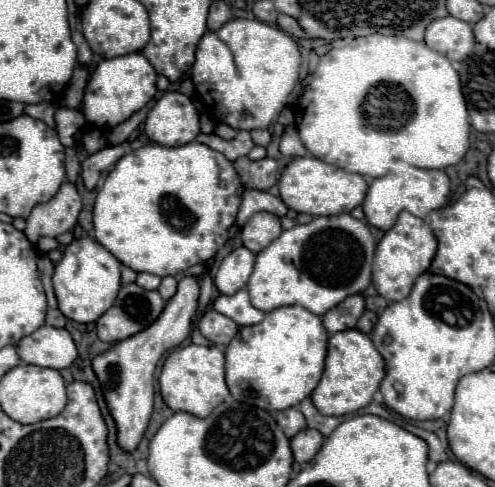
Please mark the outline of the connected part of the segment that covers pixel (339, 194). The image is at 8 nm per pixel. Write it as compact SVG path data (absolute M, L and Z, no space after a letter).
M302 156L302 158L294 158L282 170L278 188L280 188L280 198L288 208L312 216L332 216L332 214L350 212L352 208L360 206L368 184L360 174L350 174L318 158Z

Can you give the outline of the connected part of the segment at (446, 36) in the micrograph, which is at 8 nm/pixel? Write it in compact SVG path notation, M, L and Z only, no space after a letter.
M454 16L438 18L426 28L426 40L432 50L444 54L448 60L464 60L474 50L474 34L468 22Z

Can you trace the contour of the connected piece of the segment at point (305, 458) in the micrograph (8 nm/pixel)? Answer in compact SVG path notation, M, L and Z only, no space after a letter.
M304 428L300 430L292 440L290 440L290 448L294 452L294 460L300 462L300 464L306 464L310 462L316 452L320 450L324 442L324 436L318 432L318 430L312 430L312 428Z

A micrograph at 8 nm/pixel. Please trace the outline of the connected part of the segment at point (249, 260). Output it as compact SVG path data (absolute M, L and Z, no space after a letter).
M240 246L236 250L232 250L220 264L216 276L214 276L214 284L218 288L220 294L234 294L236 290L240 290L254 268L254 254Z

